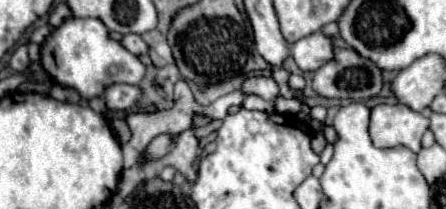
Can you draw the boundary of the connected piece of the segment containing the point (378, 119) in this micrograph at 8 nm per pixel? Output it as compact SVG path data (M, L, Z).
M379 104L371 110L369 134L381 148L393 144L405 144L409 150L421 150L421 136L429 128L429 118L421 112L413 112L403 104Z

